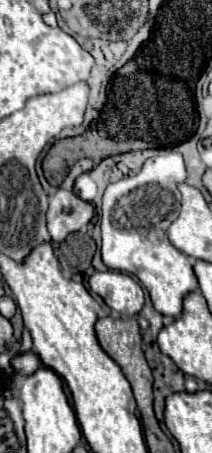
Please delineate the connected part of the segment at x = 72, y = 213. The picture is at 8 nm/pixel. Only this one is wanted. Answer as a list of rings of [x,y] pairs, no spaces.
[[[58,190],[50,198],[50,206],[46,212],[48,232],[54,242],[62,242],[70,232],[78,232],[86,226],[94,216],[94,206],[84,202],[70,190]]]

